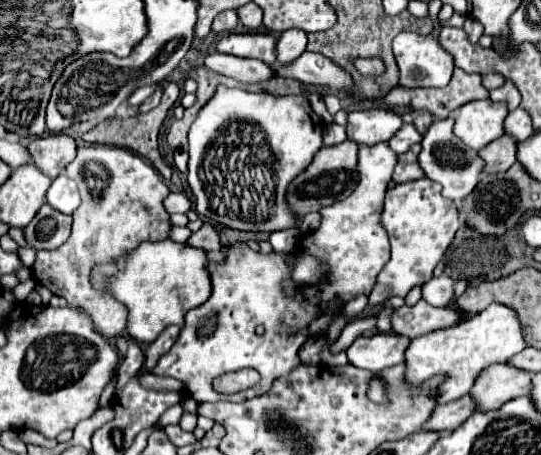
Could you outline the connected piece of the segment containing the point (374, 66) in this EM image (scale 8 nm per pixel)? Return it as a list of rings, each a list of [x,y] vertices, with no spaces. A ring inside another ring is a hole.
[[[356,58],[356,60],[352,60],[352,64],[366,78],[376,78],[384,72],[382,58]]]

